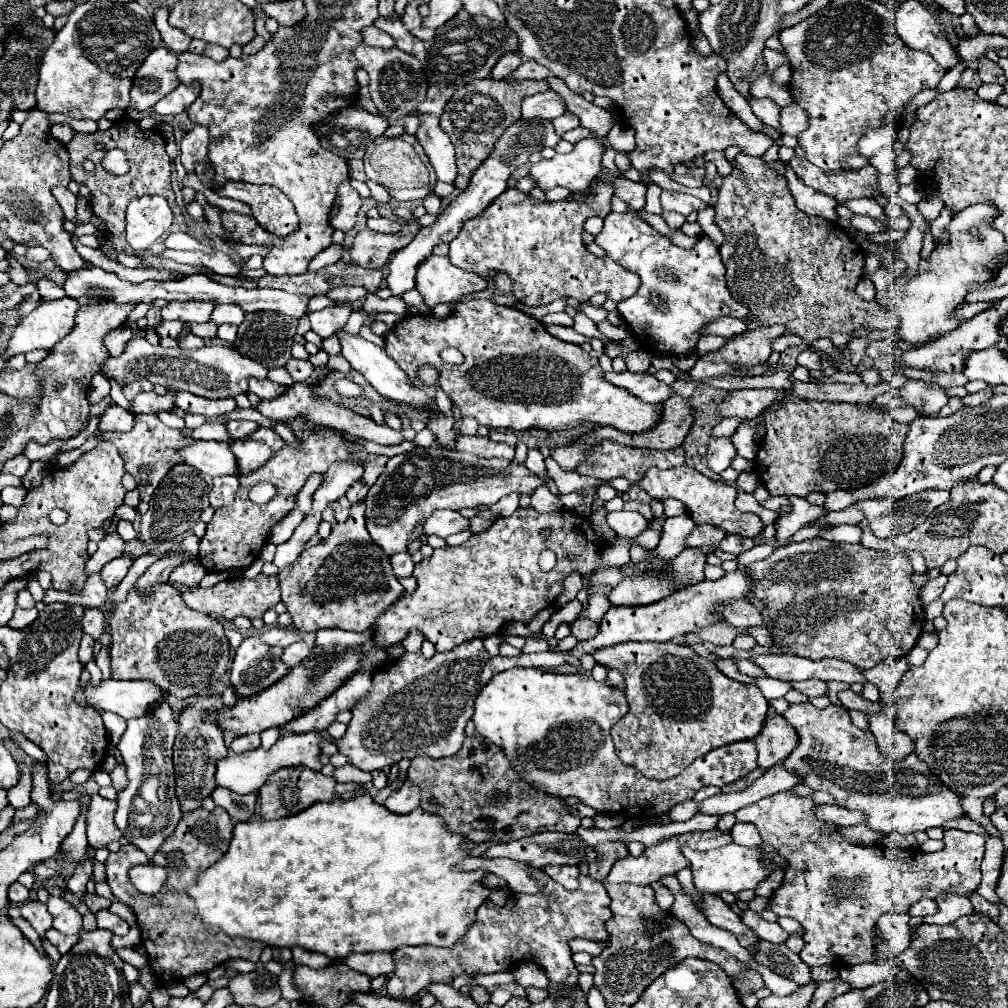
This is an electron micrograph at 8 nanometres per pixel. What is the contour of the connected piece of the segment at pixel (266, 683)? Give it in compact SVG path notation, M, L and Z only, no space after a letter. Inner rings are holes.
M258 635L246 637L236 649L230 667L230 685L234 687L234 693L240 699L252 697L284 677L288 667L280 661L280 653L280 647L260 643Z

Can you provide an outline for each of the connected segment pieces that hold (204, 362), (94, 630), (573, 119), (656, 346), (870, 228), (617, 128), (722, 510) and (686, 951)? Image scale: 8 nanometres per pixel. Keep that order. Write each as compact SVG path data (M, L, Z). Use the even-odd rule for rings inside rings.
M132 337L130 343L126 345L124 353L120 357L110 357L102 367L102 375L108 379L116 379L120 385L126 385L128 381L134 381L138 377L144 377L148 381L168 381L168 389L178 389L178 391L188 391L192 395L200 395L206 399L222 399L222 397L234 397L238 393L246 393L248 389L248 377L266 377L266 369L248 359L242 357L238 351L230 347L200 347L194 351L172 347L164 349L160 345L152 345L146 339Z
M86 607L84 609L84 619L82 619L82 631L94 639L98 639L104 631L104 613L100 609Z
M564 113L562 117L556 117L554 121L552 121L552 125L554 125L554 129L556 129L556 133L558 135L564 135L566 131L570 131L570 129L574 129L574 127L578 127L580 125L580 121L578 121L578 117L576 115L572 115L572 113Z
M636 211L610 213L604 229L596 235L596 243L624 269L638 273L642 283L632 299L618 303L618 313L628 323L636 341L650 353L684 355L692 353L698 343L698 329L716 317L730 315L744 319L748 309L736 303L726 287L724 265L718 247L702 235L692 249L676 247L668 237L660 235L652 225L636 215ZM682 289L682 299L670 299Z
M852 215L852 225L856 229L860 229L862 233L878 233L878 231L884 231L884 225L878 221L878 219L872 219L872 217L864 217L864 215Z
M614 125L614 129L608 133L608 141L616 151L622 151L622 153L630 153L636 147L634 131L626 125Z
M688 465L672 467L672 469L666 469L666 471L652 467L640 479L640 485L654 499L660 499L660 501L670 499L670 497L680 499L686 505L686 511L694 519L696 525L708 523L708 525L714 525L714 527L724 529L728 535L730 533L738 533L738 535L752 537L752 539L756 535L760 535L762 529L764 529L764 523L762 523L762 519L758 515L754 515L754 513L742 513L742 511L738 511L734 507L736 487L726 485L726 483L720 483L720 481L712 481L712 479L704 477L702 473L698 473L696 469L688 467Z
M612 885L612 889L608 889L608 895L612 897L612 903L610 903L612 919L606 923L606 931L610 933L610 945L598 957L592 959L592 965L596 967L594 985L600 989L608 1005L610 1003L634 1005L638 997L642 995L642 991L656 977L660 977L666 969L678 965L680 961L688 957L696 957L696 959L704 959L704 961L712 961L720 965L732 983L738 981L742 971L750 969L746 963L728 955L724 949L704 945L702 941L692 937L684 923L680 923L676 917L668 915L656 905L652 887ZM644 921L656 921L662 925L662 929L654 935L648 935Z

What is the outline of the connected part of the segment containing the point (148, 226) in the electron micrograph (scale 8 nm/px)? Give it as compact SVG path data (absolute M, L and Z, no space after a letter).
M158 195L132 199L126 209L126 239L134 253L148 251L173 223L168 202Z

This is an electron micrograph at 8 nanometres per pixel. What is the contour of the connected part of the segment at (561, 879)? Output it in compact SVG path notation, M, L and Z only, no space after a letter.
M550 865L544 869L556 883L560 883L566 889L576 889L576 877L578 877L578 867L576 865Z

